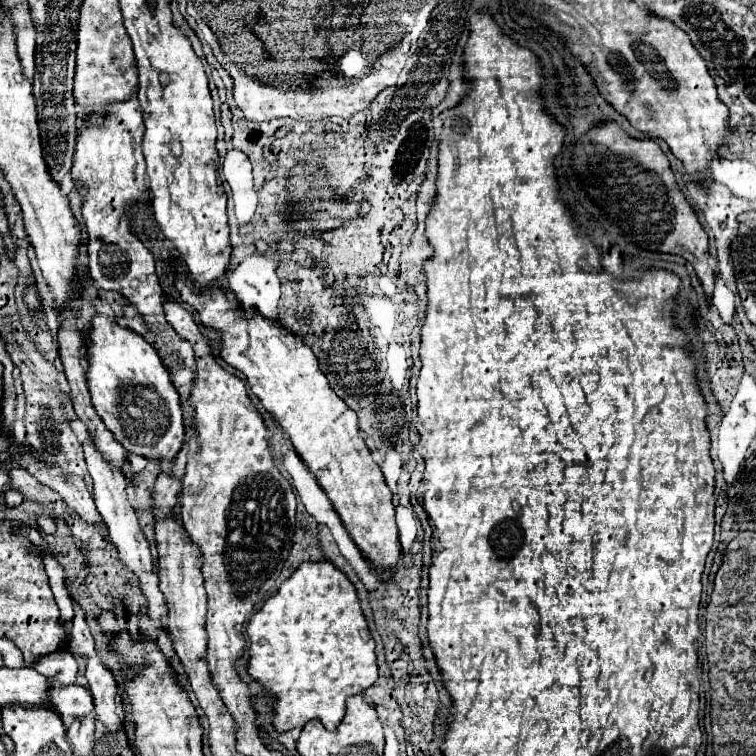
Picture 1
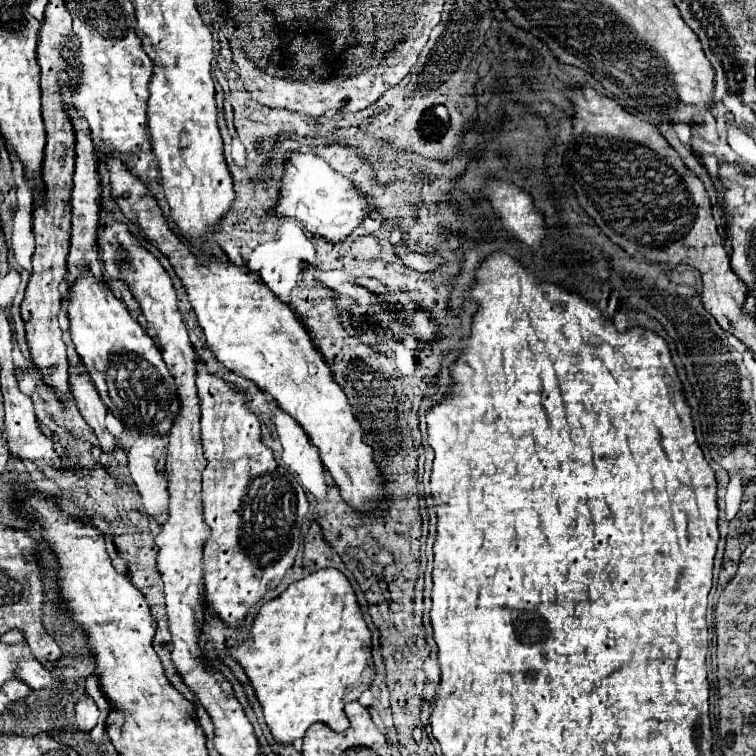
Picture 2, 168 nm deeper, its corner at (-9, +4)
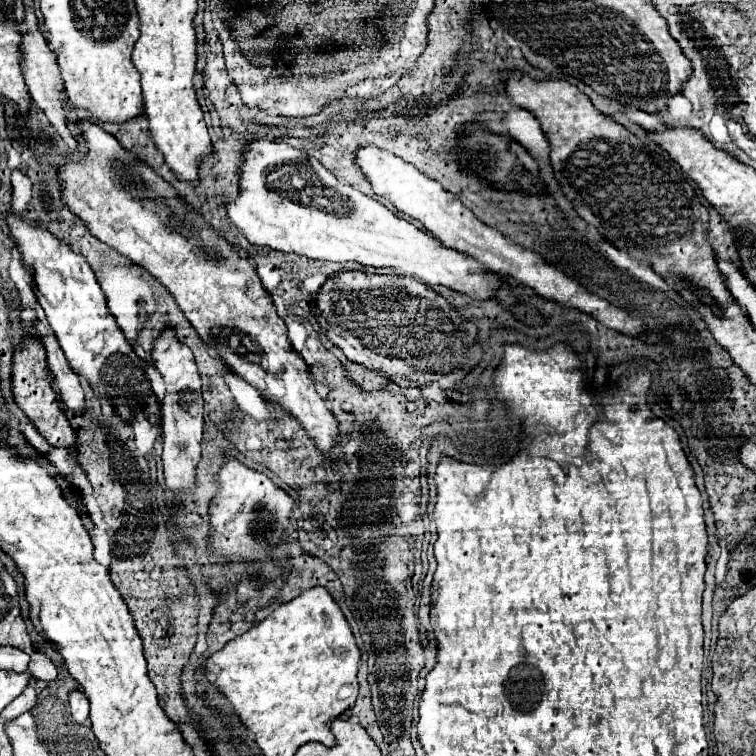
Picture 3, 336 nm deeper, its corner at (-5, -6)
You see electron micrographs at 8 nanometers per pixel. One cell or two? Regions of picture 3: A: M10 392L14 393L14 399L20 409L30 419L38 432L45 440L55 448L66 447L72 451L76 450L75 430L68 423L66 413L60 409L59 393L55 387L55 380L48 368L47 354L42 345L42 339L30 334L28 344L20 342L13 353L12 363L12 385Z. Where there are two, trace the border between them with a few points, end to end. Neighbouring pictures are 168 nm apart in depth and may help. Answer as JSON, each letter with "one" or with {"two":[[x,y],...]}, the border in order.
{"A":"one"}

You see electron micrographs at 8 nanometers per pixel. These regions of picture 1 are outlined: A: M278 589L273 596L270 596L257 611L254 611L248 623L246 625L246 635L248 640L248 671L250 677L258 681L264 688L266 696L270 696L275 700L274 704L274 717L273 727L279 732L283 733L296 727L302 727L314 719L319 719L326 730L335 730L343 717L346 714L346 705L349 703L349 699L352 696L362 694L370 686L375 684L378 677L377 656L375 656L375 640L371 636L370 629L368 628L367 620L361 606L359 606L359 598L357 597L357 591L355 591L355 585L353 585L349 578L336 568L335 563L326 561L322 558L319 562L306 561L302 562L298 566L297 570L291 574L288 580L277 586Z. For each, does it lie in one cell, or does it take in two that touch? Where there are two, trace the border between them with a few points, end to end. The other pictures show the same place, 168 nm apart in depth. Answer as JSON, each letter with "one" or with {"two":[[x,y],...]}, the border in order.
{"A":"one"}

